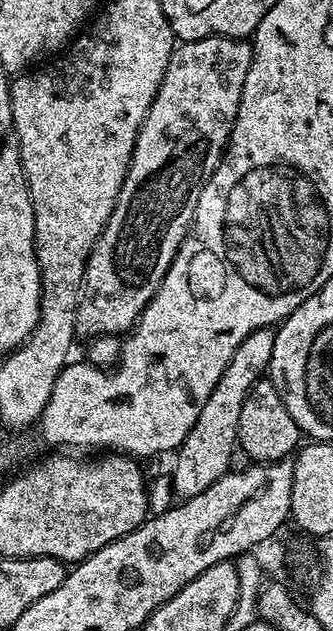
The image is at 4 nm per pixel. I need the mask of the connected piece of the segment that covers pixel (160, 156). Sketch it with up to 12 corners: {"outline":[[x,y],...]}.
{"outline":[[171,53],[87,260],[80,337],[130,332],[191,231],[250,65]]}

